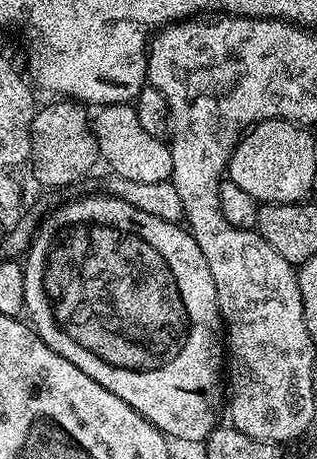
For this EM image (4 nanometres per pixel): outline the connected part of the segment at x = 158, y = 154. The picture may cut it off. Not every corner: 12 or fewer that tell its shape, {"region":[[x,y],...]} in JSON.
{"region":[[112,103],[92,119],[101,162],[128,181],[167,181],[172,153]]}

